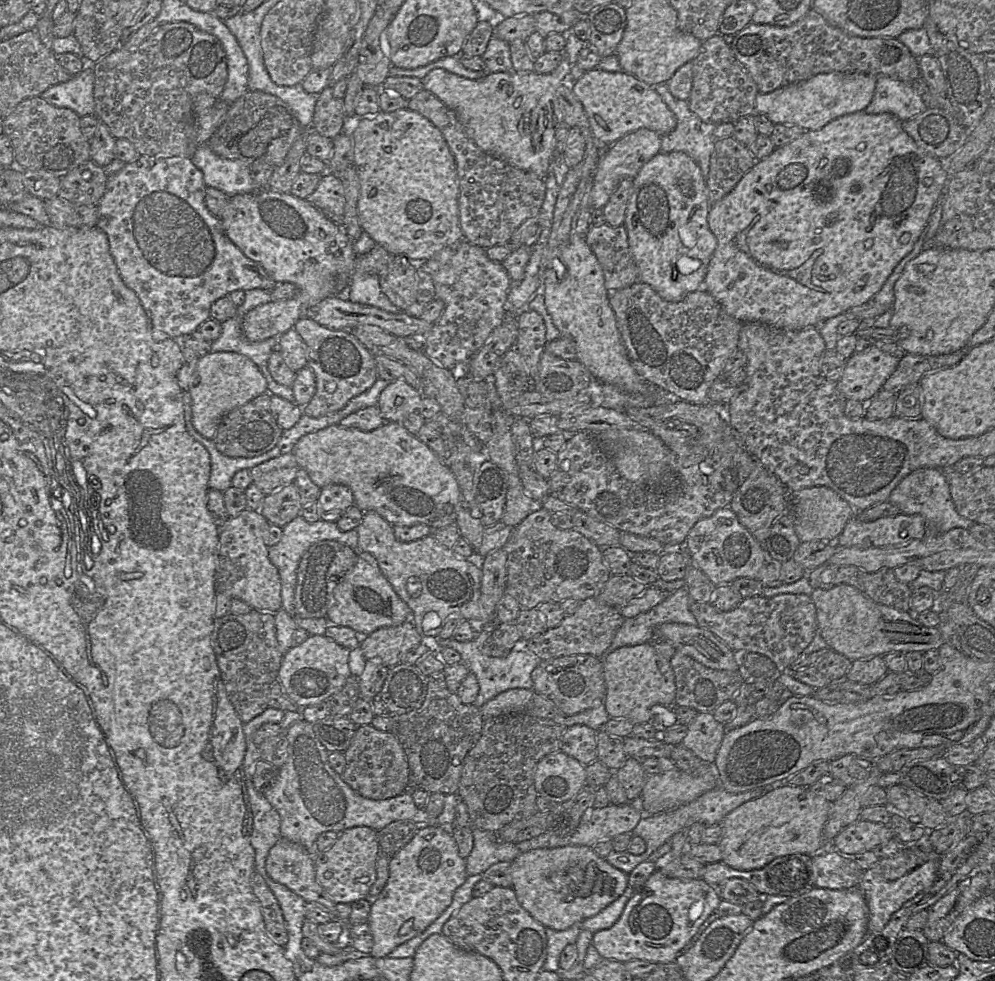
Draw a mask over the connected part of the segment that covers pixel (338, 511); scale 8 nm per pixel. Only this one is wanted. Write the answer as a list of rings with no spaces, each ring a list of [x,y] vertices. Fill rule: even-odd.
[[[329,484],[320,490],[317,499],[320,518],[336,522],[354,503],[351,489],[342,484]]]

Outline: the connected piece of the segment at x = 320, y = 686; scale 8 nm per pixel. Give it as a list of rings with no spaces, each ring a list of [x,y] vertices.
[[[310,635],[303,643],[290,648],[284,654],[278,680],[290,699],[299,707],[322,703],[340,691],[351,676],[350,651],[325,635]]]

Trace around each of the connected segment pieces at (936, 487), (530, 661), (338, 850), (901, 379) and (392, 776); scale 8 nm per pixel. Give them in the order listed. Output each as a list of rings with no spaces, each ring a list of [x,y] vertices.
[[[924,468],[910,473],[892,491],[889,501],[905,515],[921,515],[926,522],[926,533],[927,531],[930,533],[946,533],[954,528],[969,530],[974,523],[957,513],[949,484],[945,475],[939,469]]]
[[[494,627],[477,629],[477,634],[471,641],[461,642],[453,638],[439,639],[439,646],[447,646],[456,650],[461,655],[462,662],[476,676],[479,693],[473,704],[479,708],[504,691],[515,688],[532,689],[531,674],[542,661],[522,645],[515,645],[506,657],[489,656],[489,646],[494,644],[491,638],[492,628]]]
[[[367,826],[345,829],[331,847],[317,854],[316,879],[335,903],[351,904],[360,899],[367,899],[377,878],[379,856],[380,846],[376,830]]]
[[[963,349],[940,356],[905,354],[894,373],[884,383],[882,390],[897,395],[905,387],[919,384],[920,380],[929,373],[954,367],[962,360],[966,351],[967,349]]]
[[[371,724],[358,726],[351,744],[344,754],[346,759],[346,768],[341,777],[361,796],[373,800],[383,800],[398,796],[405,791],[408,791],[410,769],[408,766],[407,756],[397,737],[392,732],[380,731]]]

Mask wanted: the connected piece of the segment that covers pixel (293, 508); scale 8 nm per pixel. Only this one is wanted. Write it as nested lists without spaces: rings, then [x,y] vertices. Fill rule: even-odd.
[[[295,483],[288,484],[271,494],[265,495],[259,511],[270,524],[282,528],[300,515],[300,496]]]

